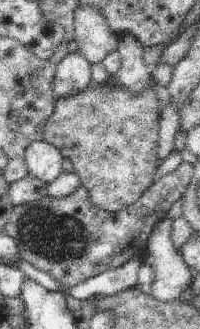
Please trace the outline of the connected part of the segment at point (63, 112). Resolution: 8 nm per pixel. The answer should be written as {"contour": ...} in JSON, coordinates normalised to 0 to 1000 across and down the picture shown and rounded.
{"contour":[[[580,249],[560,261],[460,252],[420,280],[285,304],[270,340],[230,365],[210,422],[300,453],[320,480],[350,480],[370,523],[405,541],[405,565],[450,590],[460,620],[550,644],[590,644],[700,599],[780,550],[790,505],[795,371],[815,334],[805,304],[760,267],[660,286]]]}

